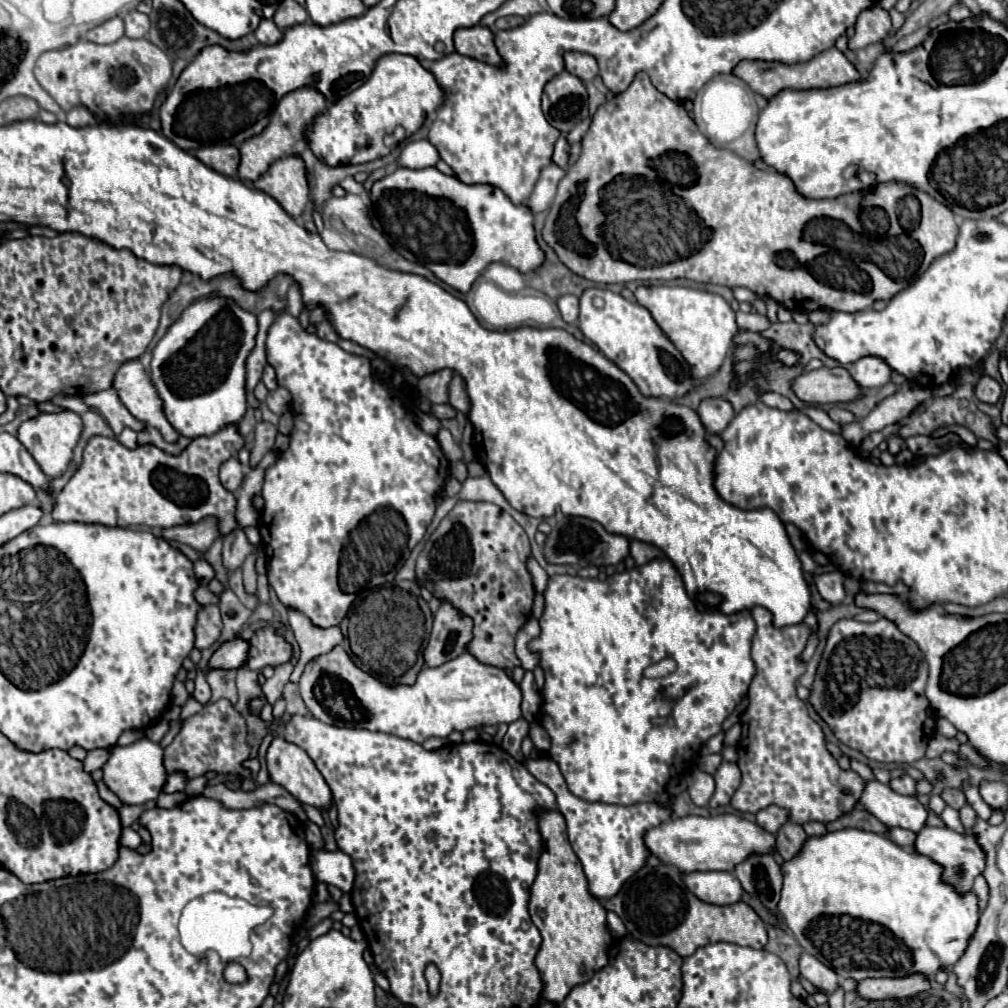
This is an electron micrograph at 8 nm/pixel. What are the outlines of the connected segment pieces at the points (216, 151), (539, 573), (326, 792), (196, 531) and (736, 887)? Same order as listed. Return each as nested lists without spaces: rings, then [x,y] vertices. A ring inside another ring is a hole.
[[[201,146],[195,150],[195,156],[215,172],[235,178],[241,162],[241,154],[235,146]]]
[[[529,558],[529,572],[531,572],[531,578],[533,578],[535,590],[537,590],[539,594],[543,594],[543,592],[547,590],[547,580],[549,580],[549,576],[545,574],[545,570],[543,570],[533,558]]]
[[[275,738],[269,746],[269,752],[267,752],[267,768],[269,768],[271,780],[281,784],[301,804],[309,804],[309,806],[315,806],[319,810],[329,810],[331,808],[333,792],[331,792],[329,784],[325,782],[325,778],[321,776],[321,772],[313,764],[313,760],[307,756],[307,752],[301,750],[299,746],[289,744],[283,738]]]
[[[201,520],[201,524],[187,524],[187,526],[173,526],[161,530],[159,538],[175,540],[187,544],[195,550],[207,550],[217,540],[217,528],[213,528],[213,520]]]
[[[689,872],[681,874],[689,892],[709,904],[735,904],[741,900],[741,884],[731,872]]]

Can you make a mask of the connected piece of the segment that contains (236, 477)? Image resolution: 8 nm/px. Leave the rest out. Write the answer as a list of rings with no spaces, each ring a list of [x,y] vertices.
[[[229,458],[227,462],[221,464],[221,484],[229,492],[237,492],[243,482],[243,466],[237,458]]]

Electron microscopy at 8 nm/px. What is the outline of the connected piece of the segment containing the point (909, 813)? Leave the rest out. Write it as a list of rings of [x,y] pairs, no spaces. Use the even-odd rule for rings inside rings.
[[[877,780],[867,782],[859,804],[891,828],[919,832],[927,824],[929,810],[917,798],[897,794],[887,784],[881,784]]]

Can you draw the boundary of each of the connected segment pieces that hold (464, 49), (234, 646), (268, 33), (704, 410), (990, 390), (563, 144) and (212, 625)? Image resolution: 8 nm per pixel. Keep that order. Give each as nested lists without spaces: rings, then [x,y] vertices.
[[[483,26],[455,30],[455,50],[473,60],[481,60],[497,66],[501,64],[501,58],[493,44],[493,34],[489,28],[483,28]]]
[[[233,638],[223,642],[209,660],[209,670],[239,670],[245,668],[249,660],[249,642],[243,638]]]
[[[261,20],[259,28],[255,30],[255,38],[259,40],[259,44],[271,46],[271,44],[281,42],[283,32],[281,32],[281,30],[275,26],[275,22],[273,22],[273,20]]]
[[[707,398],[699,404],[697,414],[701,416],[701,420],[705,420],[705,428],[709,428],[709,432],[717,432],[721,434],[727,424],[731,422],[731,418],[735,416],[733,412],[733,404],[729,400],[723,398]]]
[[[983,376],[975,386],[975,394],[985,404],[997,404],[997,400],[1001,398],[1001,386],[993,378]]]
[[[561,136],[561,138],[557,140],[557,144],[555,144],[553,162],[555,162],[555,164],[559,164],[561,168],[567,168],[567,166],[569,166],[569,148],[571,148],[571,144],[567,142],[567,138],[565,138],[565,136]]]
[[[219,604],[201,606],[197,612],[197,624],[195,624],[195,648],[203,650],[213,646],[219,640],[223,622],[221,622],[221,610]]]

